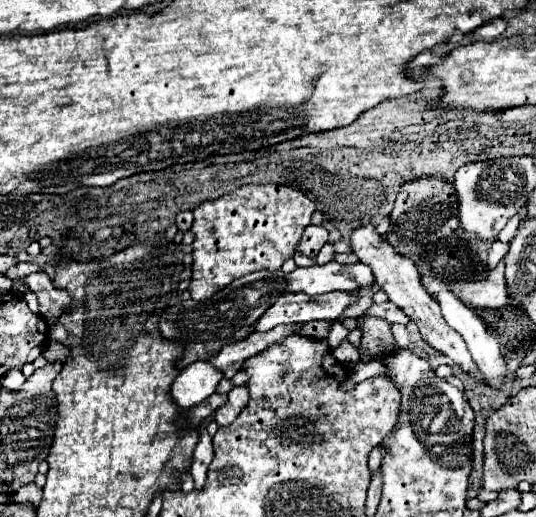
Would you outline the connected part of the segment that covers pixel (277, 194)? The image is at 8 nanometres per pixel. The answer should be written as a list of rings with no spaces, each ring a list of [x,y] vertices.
[[[245,185],[217,201],[207,201],[201,207],[197,207],[193,211],[195,221],[191,227],[191,231],[195,233],[195,241],[193,241],[195,263],[193,263],[193,277],[189,287],[193,299],[207,301],[223,287],[227,287],[233,279],[249,275],[253,271],[281,269],[281,265],[295,255],[305,227],[311,225],[313,211],[315,211],[315,203],[309,201],[309,197],[303,191],[283,185]]]

